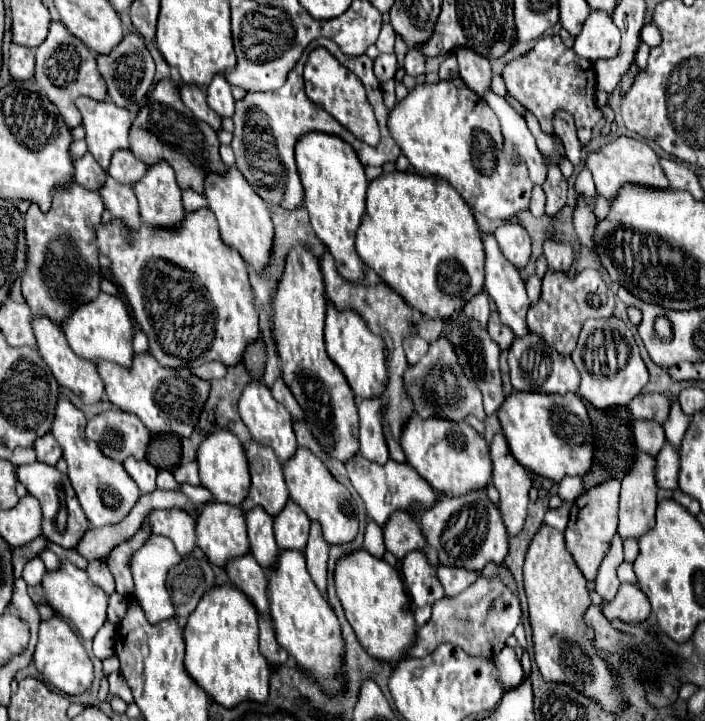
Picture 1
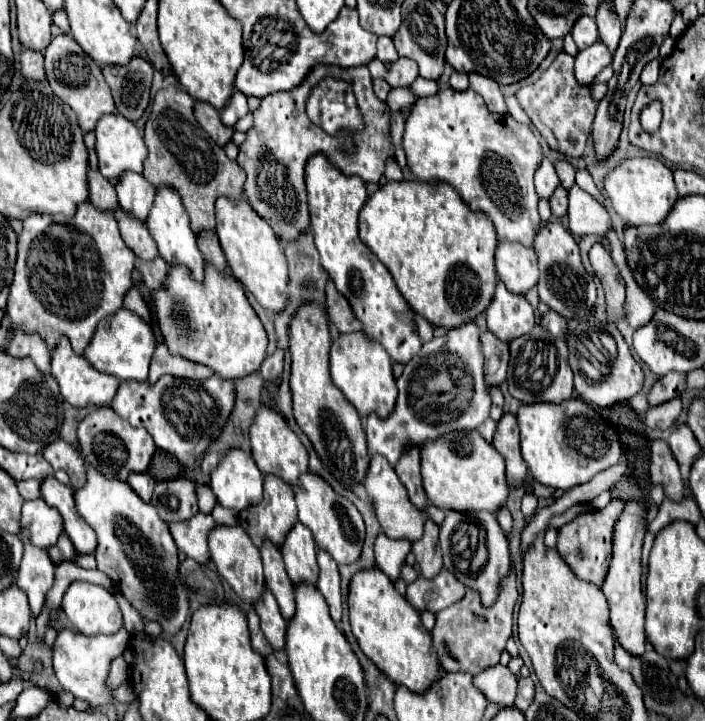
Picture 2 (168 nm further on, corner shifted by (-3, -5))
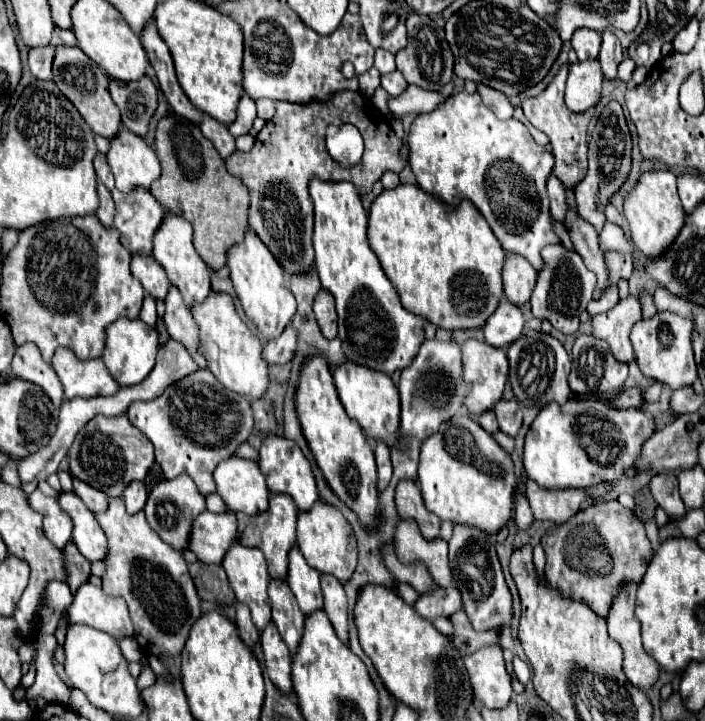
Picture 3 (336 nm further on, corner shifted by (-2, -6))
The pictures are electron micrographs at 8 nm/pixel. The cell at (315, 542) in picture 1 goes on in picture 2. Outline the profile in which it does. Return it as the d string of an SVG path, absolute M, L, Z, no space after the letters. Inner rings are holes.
M318 549L318 591L324 595L332 619L338 623L342 619L342 595L340 595L340 575L338 575L338 565L324 553L324 549Z

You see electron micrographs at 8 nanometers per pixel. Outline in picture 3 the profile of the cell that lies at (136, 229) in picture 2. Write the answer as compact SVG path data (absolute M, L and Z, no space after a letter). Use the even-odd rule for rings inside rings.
M139 254L133 256L131 272L153 300L165 300L171 282L169 282L167 274L161 270L161 266L155 262L153 256L145 256L145 258Z

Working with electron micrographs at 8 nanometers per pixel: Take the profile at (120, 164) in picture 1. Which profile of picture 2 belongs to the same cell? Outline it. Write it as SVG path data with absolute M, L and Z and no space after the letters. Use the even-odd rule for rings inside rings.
M124 173L116 183L116 193L122 209L138 219L146 219L154 203L156 187L140 173Z

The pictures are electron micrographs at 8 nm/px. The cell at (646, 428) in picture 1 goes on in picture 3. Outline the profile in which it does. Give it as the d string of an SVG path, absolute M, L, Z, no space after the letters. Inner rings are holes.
M657 476L651 480L651 494L655 502L669 514L669 518L679 520L685 516L685 504L679 496L679 484L673 476Z

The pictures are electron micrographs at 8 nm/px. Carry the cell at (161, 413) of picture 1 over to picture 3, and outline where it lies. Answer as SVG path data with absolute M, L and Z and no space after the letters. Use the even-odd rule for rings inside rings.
M197 370L195 374L181 378L155 400L133 402L127 416L131 424L153 442L155 462L161 466L165 478L187 474L203 496L215 492L215 466L235 456L239 444L247 442L253 430L253 410L249 400L227 390L215 380L211 370Z

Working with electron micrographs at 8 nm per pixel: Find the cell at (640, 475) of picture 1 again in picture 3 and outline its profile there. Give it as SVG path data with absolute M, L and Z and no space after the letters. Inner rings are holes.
M633 582L621 588L619 596L613 600L613 606L609 610L607 628L609 628L609 636L615 642L619 642L623 650L623 672L627 674L629 682L641 690L649 690L659 678L659 664L643 650L643 644L641 644L641 626L639 626L639 620L635 618L635 590L637 590L637 584Z

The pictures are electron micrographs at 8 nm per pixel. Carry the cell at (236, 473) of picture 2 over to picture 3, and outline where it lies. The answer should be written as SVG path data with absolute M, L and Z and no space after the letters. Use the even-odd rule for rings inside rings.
M233 456L215 468L213 478L217 494L231 512L243 512L247 516L267 512L269 490L257 462Z

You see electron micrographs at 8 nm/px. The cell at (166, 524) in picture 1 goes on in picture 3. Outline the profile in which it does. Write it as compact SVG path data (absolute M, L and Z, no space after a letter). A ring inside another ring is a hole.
M203 512L193 522L189 550L205 564L221 564L231 544L237 540L237 518L233 512Z

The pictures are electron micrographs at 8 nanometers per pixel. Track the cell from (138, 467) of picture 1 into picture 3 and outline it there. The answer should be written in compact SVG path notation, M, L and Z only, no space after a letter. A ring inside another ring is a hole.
M131 482L125 492L123 492L123 500L127 506L127 514L137 514L143 510L145 502L147 502L147 488L143 482Z

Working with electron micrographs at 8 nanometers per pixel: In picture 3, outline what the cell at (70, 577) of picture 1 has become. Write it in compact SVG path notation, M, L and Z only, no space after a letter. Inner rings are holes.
M89 582L83 584L73 596L69 622L105 630L117 640L133 636L133 622L127 614L125 602L121 598L107 596L101 588L95 588Z

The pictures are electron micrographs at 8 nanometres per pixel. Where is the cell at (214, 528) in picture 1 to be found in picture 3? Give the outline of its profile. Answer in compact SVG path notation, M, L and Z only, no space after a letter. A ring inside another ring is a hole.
M235 542L225 554L223 568L237 600L249 606L253 624L263 630L267 622L271 622L271 604L267 596L269 572L263 554L257 548Z

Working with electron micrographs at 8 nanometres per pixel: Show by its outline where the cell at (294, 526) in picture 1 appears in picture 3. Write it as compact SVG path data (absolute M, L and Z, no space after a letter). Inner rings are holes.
M293 548L289 554L287 584L305 616L323 608L323 592L321 592L319 574L305 562L299 548Z

